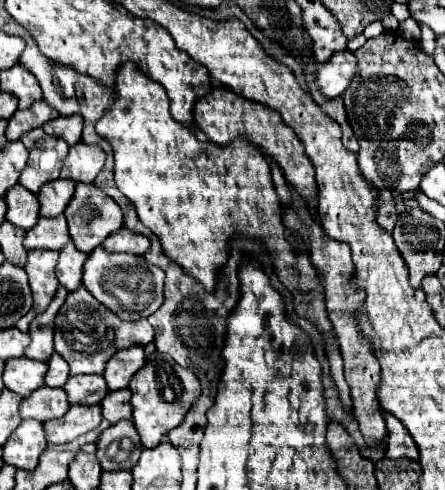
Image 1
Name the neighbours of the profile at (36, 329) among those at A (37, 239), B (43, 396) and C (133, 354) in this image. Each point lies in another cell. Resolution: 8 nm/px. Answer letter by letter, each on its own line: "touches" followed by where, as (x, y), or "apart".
A: apart
B: apart
C: apart

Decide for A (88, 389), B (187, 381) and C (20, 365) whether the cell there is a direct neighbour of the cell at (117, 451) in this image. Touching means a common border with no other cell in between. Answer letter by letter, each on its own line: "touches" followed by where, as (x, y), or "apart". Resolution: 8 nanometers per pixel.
A: apart
B: touches (138, 434)
C: apart

